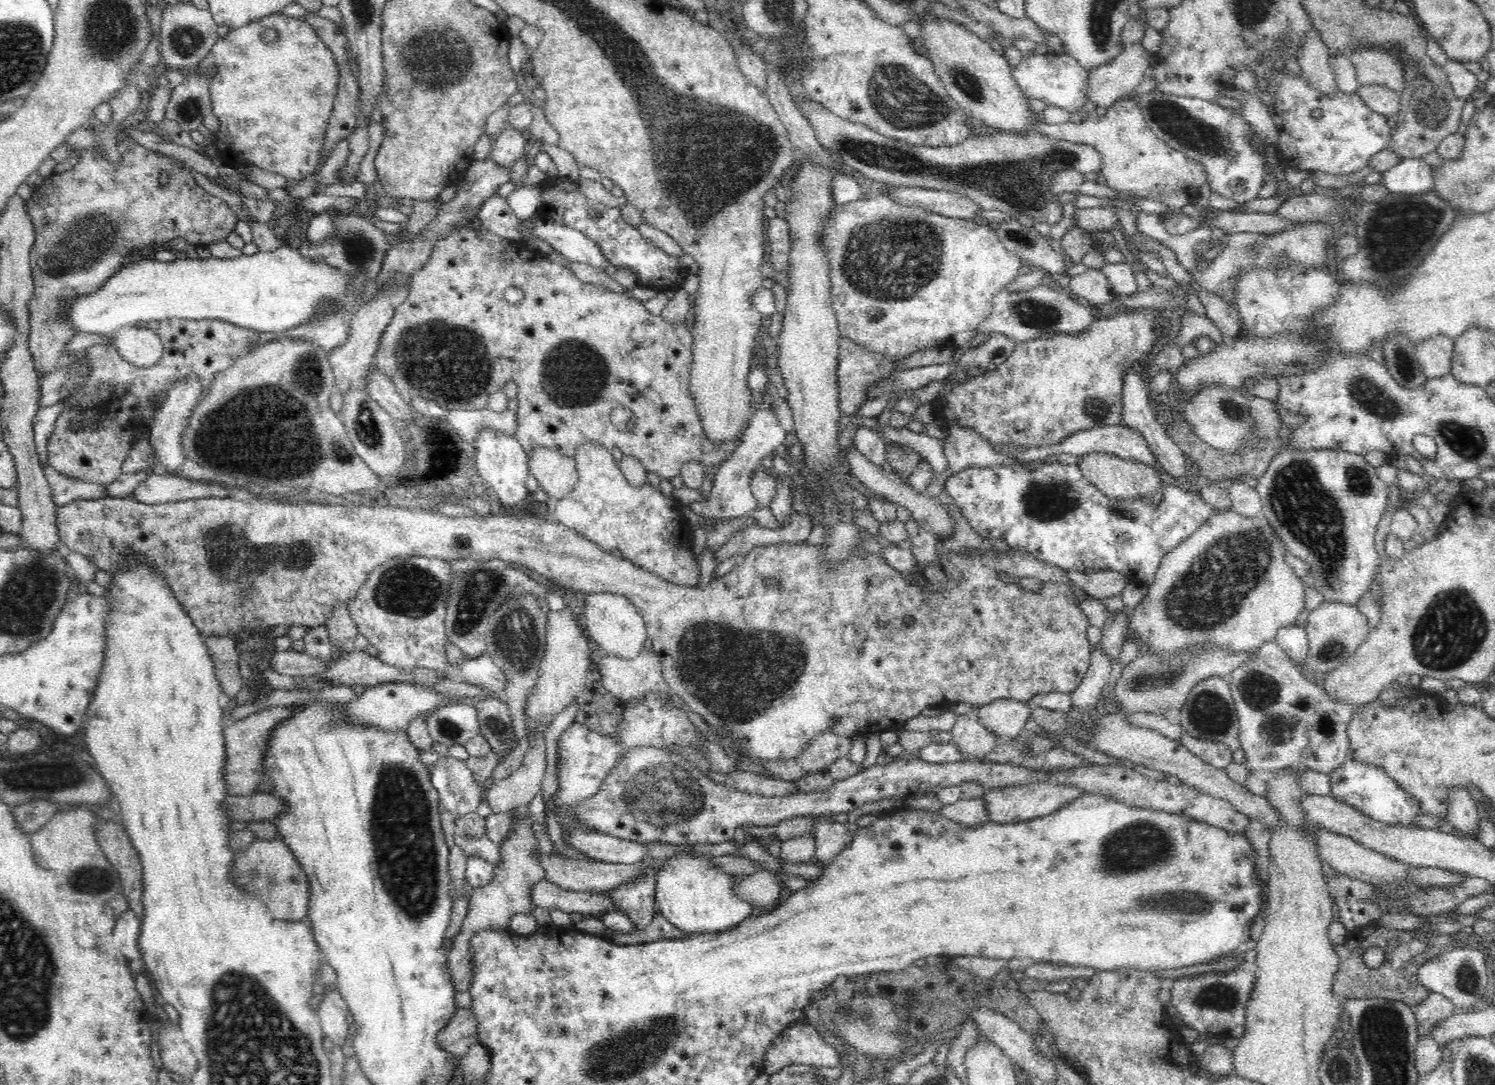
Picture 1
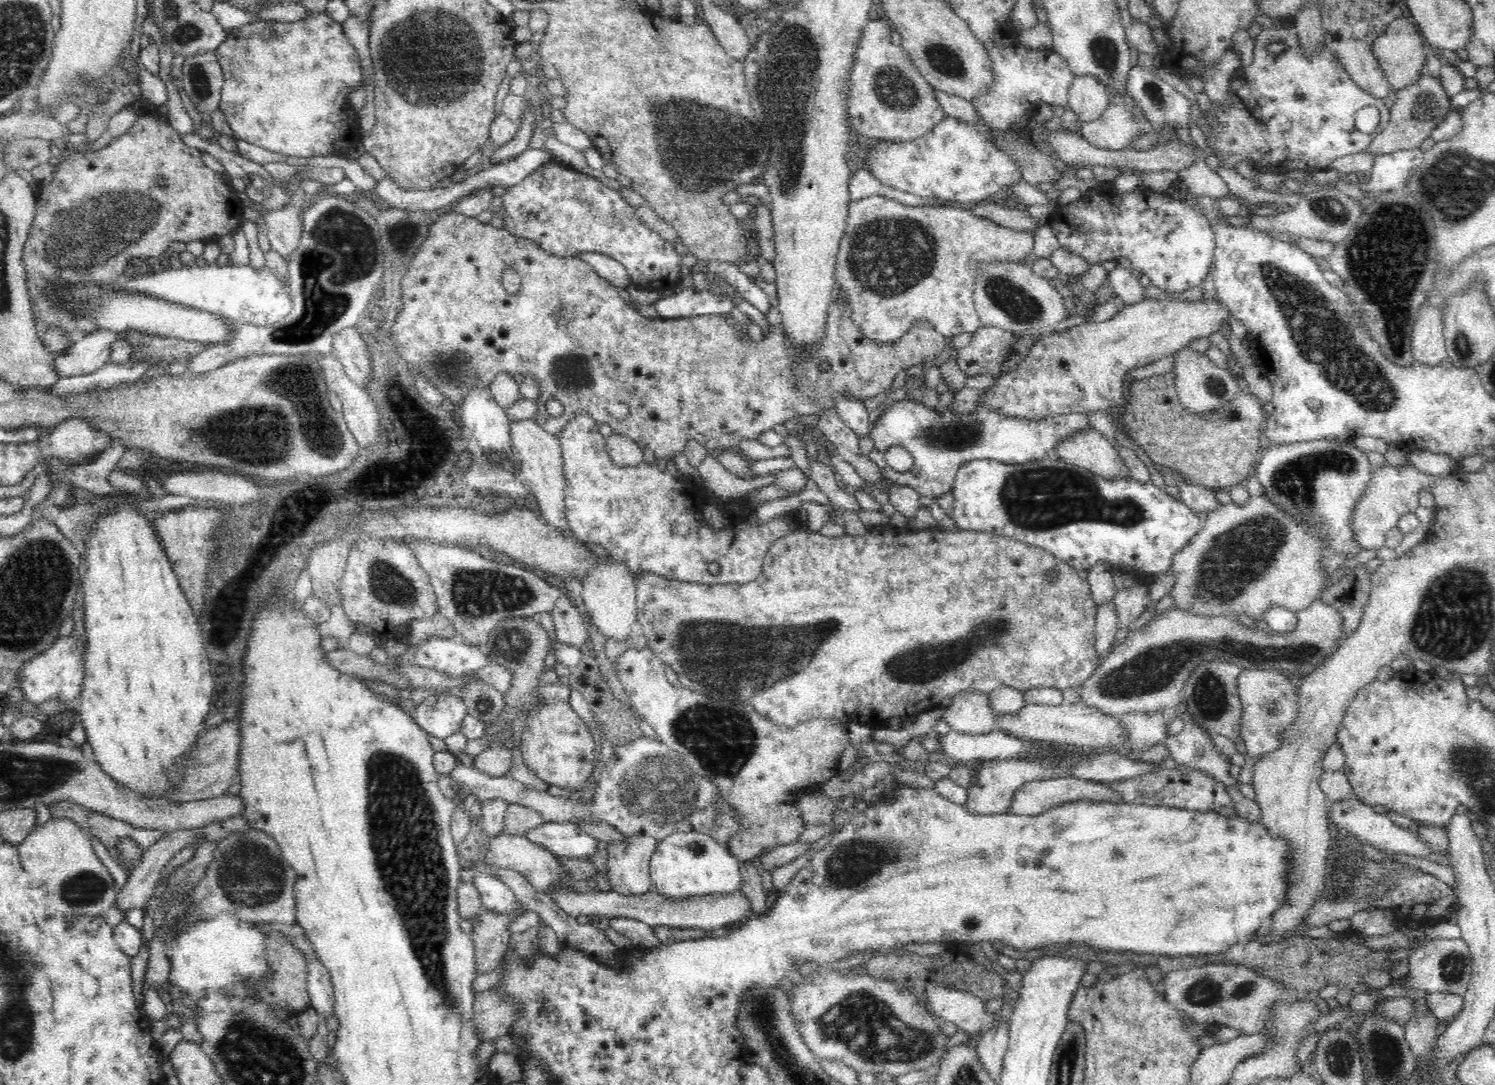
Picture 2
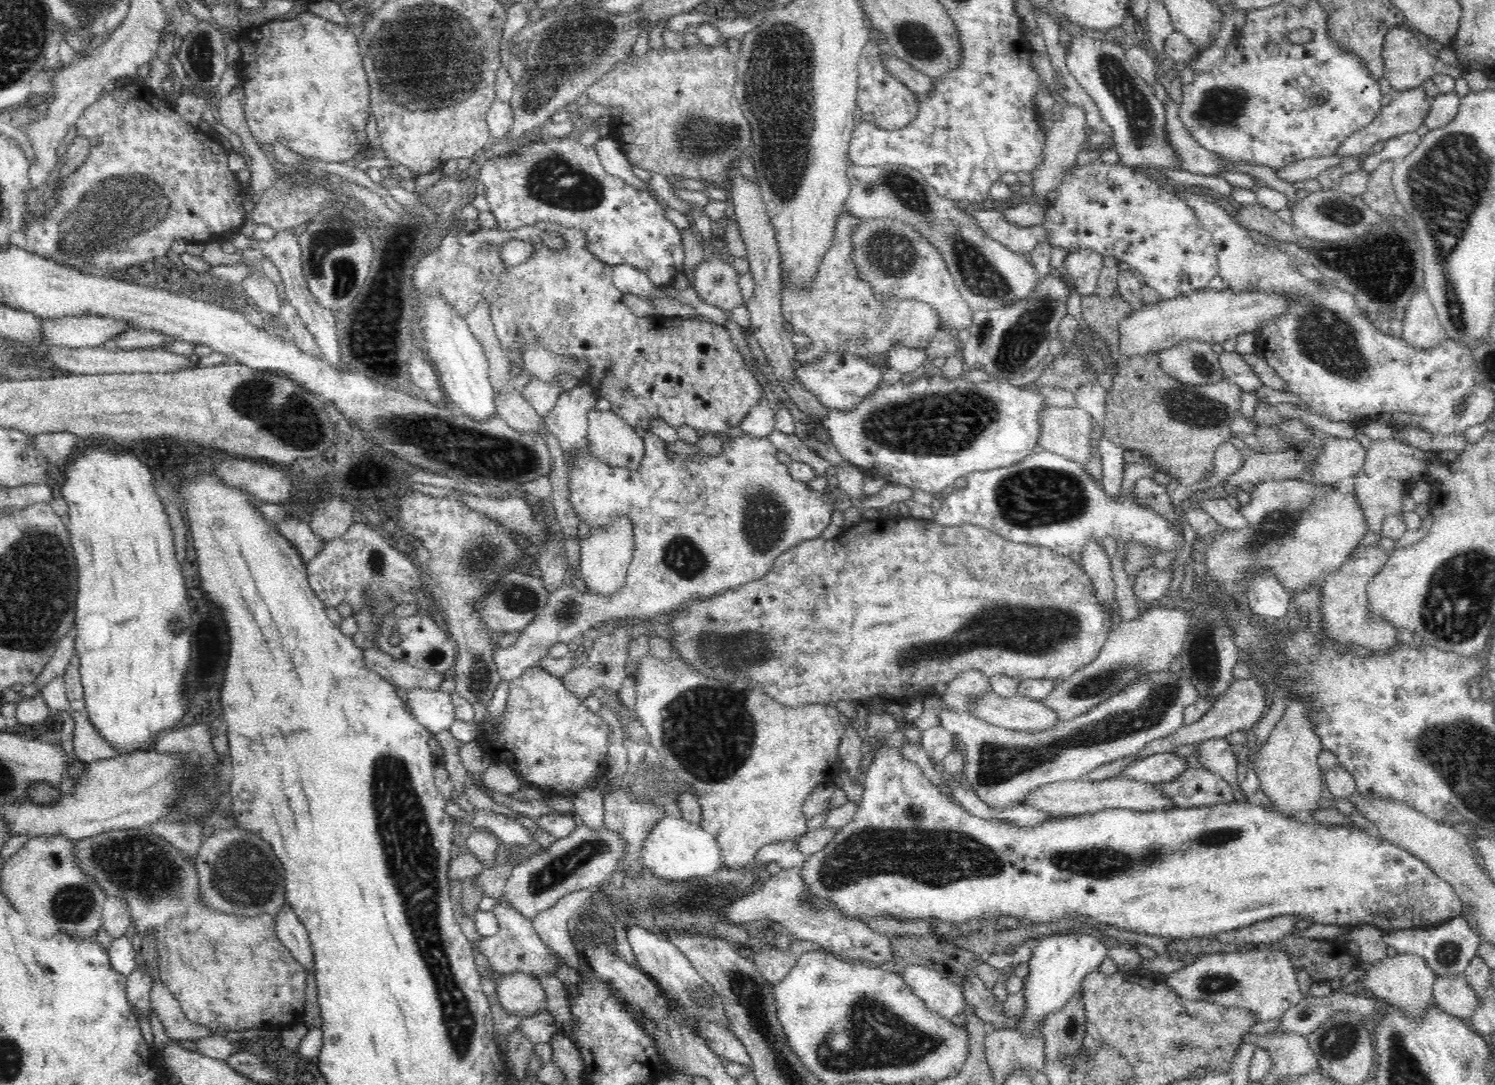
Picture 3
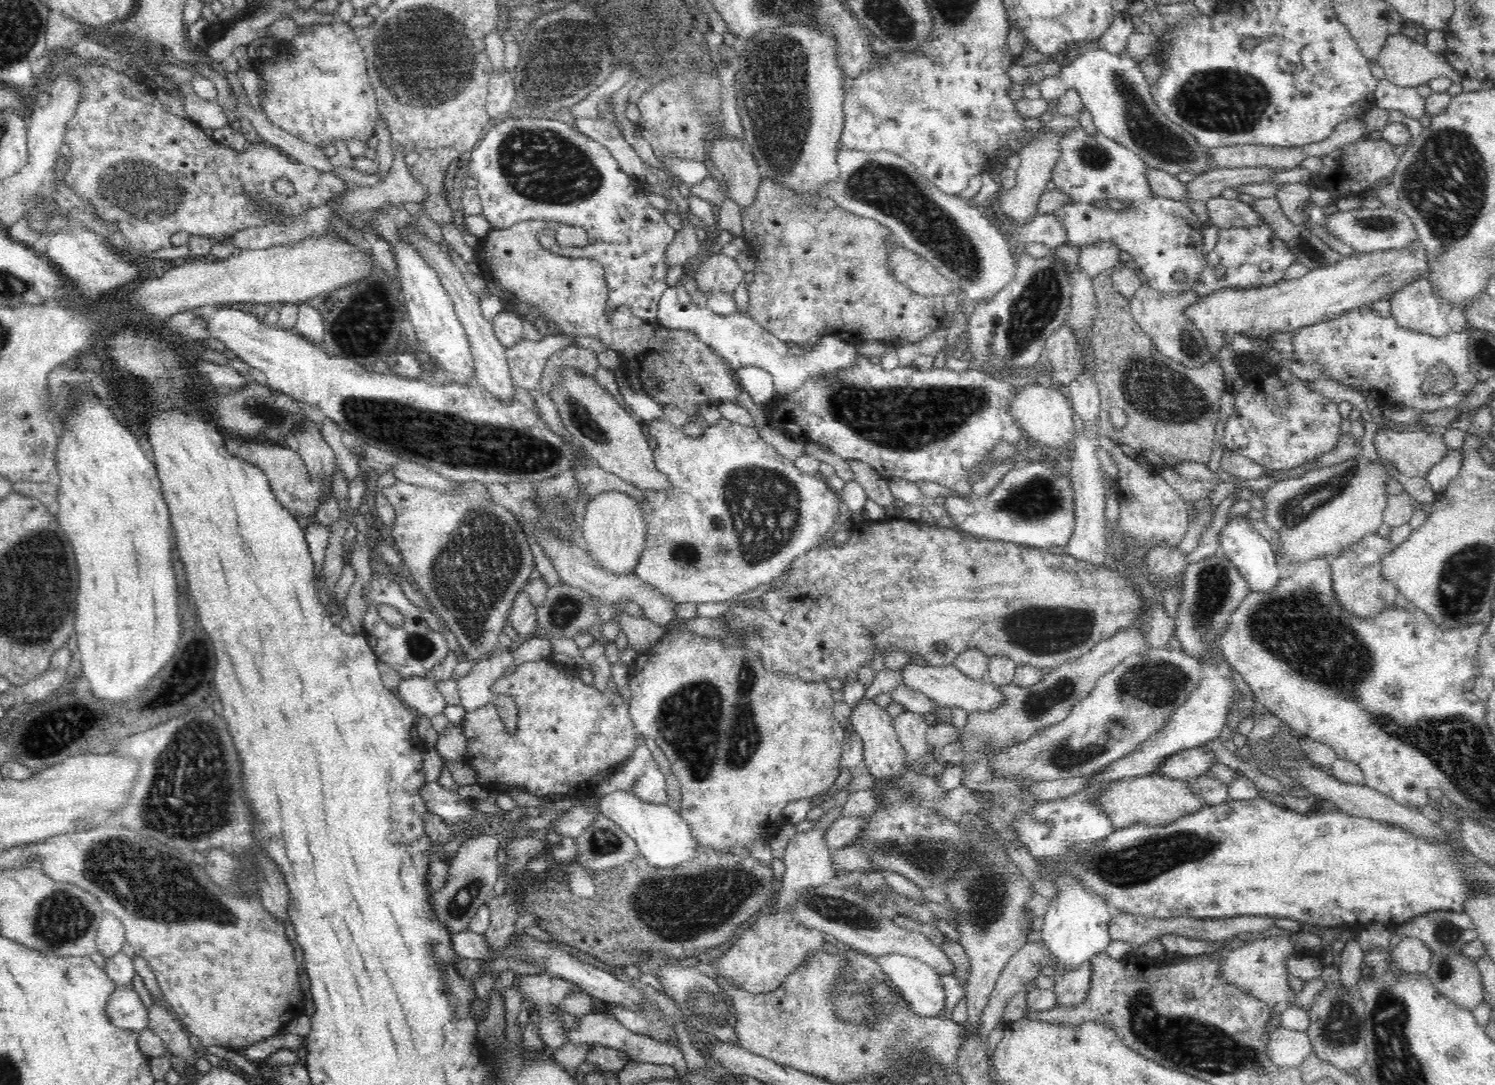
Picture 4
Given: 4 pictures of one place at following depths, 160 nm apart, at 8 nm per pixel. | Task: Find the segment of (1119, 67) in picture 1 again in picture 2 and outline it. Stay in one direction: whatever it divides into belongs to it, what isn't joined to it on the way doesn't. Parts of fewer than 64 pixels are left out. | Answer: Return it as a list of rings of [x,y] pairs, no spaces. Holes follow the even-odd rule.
[[[1120,9],[1120,17],[1122,17],[1122,23],[1126,27],[1126,38],[1129,42],[1129,47],[1134,53],[1132,67],[1136,64],[1136,54],[1160,54],[1158,44],[1152,37],[1151,27],[1146,22],[1140,22],[1138,19],[1132,18],[1128,9]],[[1093,76],[1076,77],[1068,106],[1078,116],[1078,123],[1093,122],[1105,114],[1112,96],[1111,90]]]

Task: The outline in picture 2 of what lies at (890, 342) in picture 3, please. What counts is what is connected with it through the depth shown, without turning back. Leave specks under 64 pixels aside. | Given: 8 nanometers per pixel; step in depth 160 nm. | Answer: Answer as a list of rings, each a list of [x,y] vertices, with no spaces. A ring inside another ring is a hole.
[[[446,212],[440,218],[429,226],[427,237],[420,245],[414,260],[410,262],[408,272],[402,277],[402,302],[401,309],[396,317],[396,322],[392,327],[392,344],[397,350],[398,356],[403,358],[408,368],[413,368],[416,374],[421,374],[432,386],[435,386],[442,394],[443,398],[448,399],[456,407],[462,404],[462,398],[466,398],[466,394],[470,394],[470,390],[478,388],[478,386],[486,386],[492,384],[492,380],[500,374],[507,372],[512,376],[522,374],[522,376],[535,376],[540,380],[541,394],[535,400],[537,413],[535,421],[550,434],[558,437],[562,434],[564,426],[570,422],[570,418],[574,418],[574,414],[587,412],[598,426],[608,424],[613,432],[623,434],[631,438],[640,448],[650,448],[658,460],[666,460],[666,462],[674,461],[674,456],[684,451],[686,442],[695,440],[699,442],[707,451],[708,450],[727,450],[730,446],[740,444],[742,440],[758,439],[758,436],[764,430],[770,430],[778,424],[784,424],[786,420],[792,419],[797,415],[808,416],[814,415],[818,408],[821,410],[835,410],[836,396],[838,394],[849,394],[857,398],[857,400],[866,400],[878,396],[880,392],[884,392],[890,387],[894,378],[912,366],[918,364],[929,364],[935,356],[938,356],[949,341],[946,337],[940,335],[937,330],[926,320],[918,320],[914,322],[914,326],[910,326],[909,332],[897,342],[894,343],[878,343],[872,341],[862,333],[860,327],[853,321],[850,309],[845,303],[845,294],[843,290],[839,290],[839,286],[834,286],[832,303],[828,310],[828,318],[826,320],[826,337],[821,344],[812,348],[812,352],[797,352],[793,348],[794,343],[786,337],[783,326],[778,325],[770,328],[769,334],[763,341],[755,343],[748,340],[743,332],[729,318],[711,314],[706,316],[680,317],[677,319],[664,317],[644,317],[636,311],[636,308],[626,304],[624,299],[620,297],[617,287],[610,284],[606,279],[602,278],[589,264],[586,264],[578,256],[561,257],[544,251],[537,242],[528,238],[519,237],[508,232],[506,228],[498,228],[492,224],[480,222],[476,217],[464,216],[458,212]],[[506,268],[513,268],[521,275],[521,290],[518,294],[508,294],[502,284],[502,274]],[[794,374],[802,374],[802,394],[798,394],[798,386],[794,386]],[[613,399],[629,404],[629,415],[627,419],[618,421],[610,413],[608,413],[608,403]],[[548,400],[559,400],[565,407],[565,411],[561,417],[552,417],[546,409]]]

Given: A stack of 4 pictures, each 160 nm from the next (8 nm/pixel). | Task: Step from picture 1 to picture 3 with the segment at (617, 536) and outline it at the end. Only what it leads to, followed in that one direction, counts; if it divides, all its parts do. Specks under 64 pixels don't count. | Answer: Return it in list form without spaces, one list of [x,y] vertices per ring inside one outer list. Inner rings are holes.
[[[579,383],[569,391],[563,392],[556,402],[556,406],[546,414],[543,418],[547,425],[547,430],[551,432],[558,440],[560,448],[562,449],[564,462],[568,466],[568,488],[570,490],[570,504],[572,504],[574,510],[577,512],[578,518],[582,522],[587,522],[590,526],[591,533],[594,533],[597,529],[604,529],[604,526],[608,526],[608,522],[614,518],[614,516],[625,516],[630,519],[630,522],[634,526],[635,531],[635,552],[633,554],[633,560],[631,563],[630,572],[626,577],[626,584],[622,586],[622,591],[610,595],[598,595],[598,593],[592,593],[588,590],[586,593],[581,593],[574,587],[574,585],[567,580],[563,583],[556,593],[551,593],[547,601],[547,606],[536,616],[534,620],[524,628],[518,642],[510,648],[496,648],[494,653],[494,665],[498,669],[498,675],[504,682],[512,682],[514,679],[518,679],[524,672],[527,672],[533,667],[540,666],[542,658],[548,656],[549,648],[558,644],[559,642],[581,641],[586,638],[587,631],[596,626],[602,625],[604,621],[614,619],[647,619],[653,618],[656,614],[662,614],[670,611],[680,610],[696,600],[706,600],[714,596],[714,594],[722,594],[725,590],[737,589],[739,586],[746,585],[748,582],[753,582],[764,578],[768,574],[771,568],[774,566],[776,558],[786,552],[786,550],[806,542],[808,540],[814,540],[814,538],[820,538],[823,530],[826,526],[830,526],[830,518],[832,513],[836,510],[830,503],[826,503],[828,500],[824,497],[824,491],[816,491],[811,487],[808,487],[806,482],[800,482],[794,480],[789,473],[789,468],[786,464],[782,464],[777,457],[778,449],[770,442],[768,438],[756,438],[755,436],[748,435],[745,433],[743,437],[730,438],[729,441],[722,444],[722,452],[716,454],[716,456],[710,456],[703,451],[697,457],[688,457],[683,459],[680,455],[675,454],[675,457],[669,459],[666,456],[666,447],[663,440],[652,431],[645,431],[644,441],[644,456],[640,466],[636,470],[610,466],[598,459],[592,451],[590,451],[590,445],[588,445],[588,414],[590,410],[594,408],[596,404],[597,396],[592,392],[592,389],[587,383]],[[570,456],[575,456],[575,461],[570,461]]]

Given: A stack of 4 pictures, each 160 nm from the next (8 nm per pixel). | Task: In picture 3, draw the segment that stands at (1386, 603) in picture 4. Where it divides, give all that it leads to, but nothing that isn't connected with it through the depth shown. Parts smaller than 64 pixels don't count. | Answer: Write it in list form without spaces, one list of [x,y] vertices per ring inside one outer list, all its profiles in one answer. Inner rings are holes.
[[[1378,545],[1363,547],[1358,546],[1352,556],[1340,566],[1337,572],[1322,580],[1322,630],[1323,636],[1327,636],[1333,642],[1339,644],[1357,644],[1375,650],[1380,654],[1388,654],[1396,646],[1396,630],[1382,617],[1376,617],[1370,613],[1368,603],[1368,584],[1372,578],[1388,563],[1391,552],[1382,550]]]

